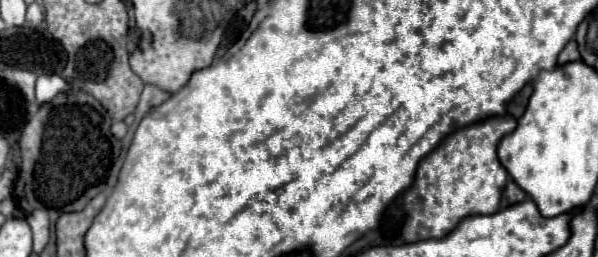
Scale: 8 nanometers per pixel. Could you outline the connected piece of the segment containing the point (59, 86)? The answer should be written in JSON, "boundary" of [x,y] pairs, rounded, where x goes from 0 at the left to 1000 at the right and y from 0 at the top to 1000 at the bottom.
{"boundary":[[[70,284],[60,311],[59,366],[64,381],[64,405],[75,405],[84,397],[97,358],[110,358],[120,346],[120,335],[110,311],[104,311],[100,292]]]}

